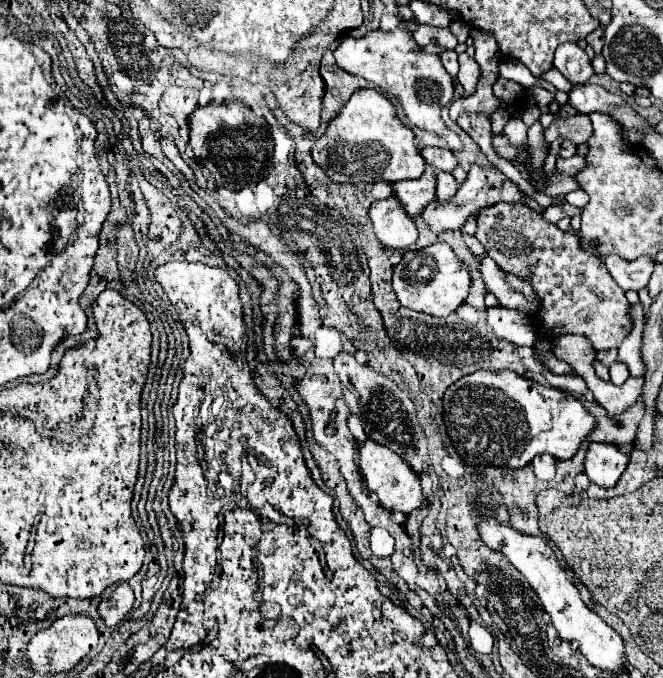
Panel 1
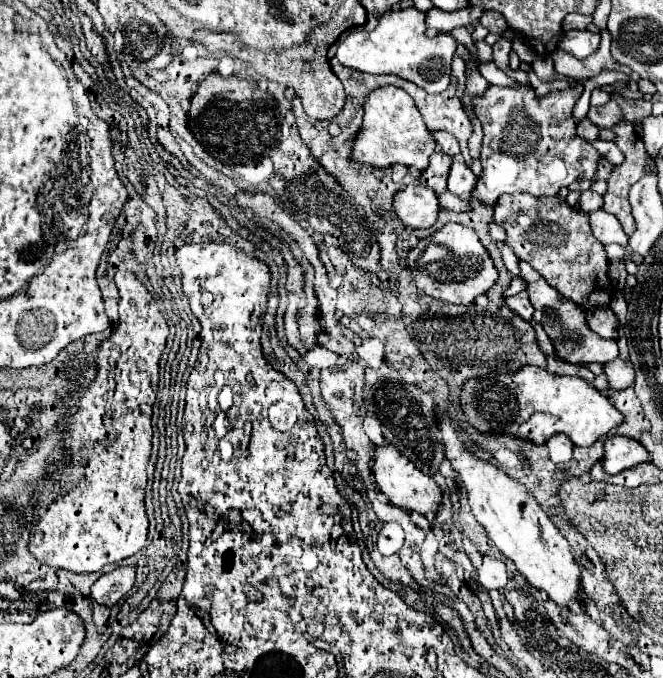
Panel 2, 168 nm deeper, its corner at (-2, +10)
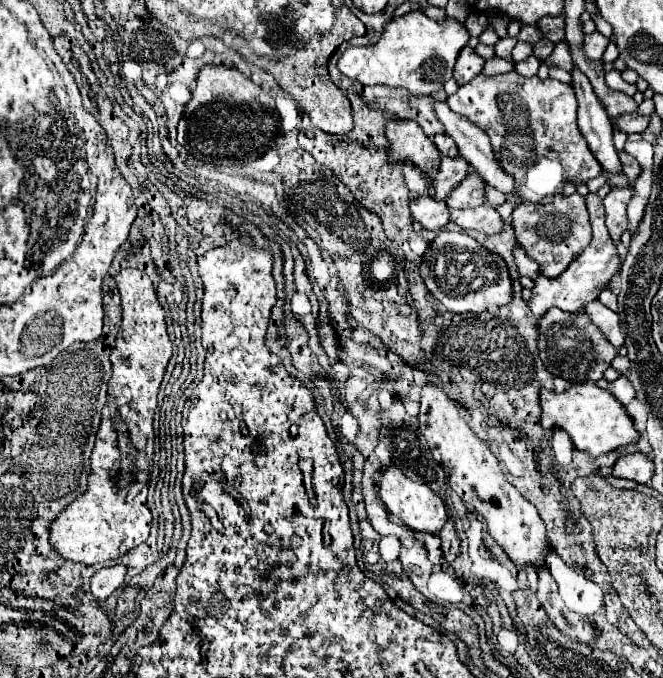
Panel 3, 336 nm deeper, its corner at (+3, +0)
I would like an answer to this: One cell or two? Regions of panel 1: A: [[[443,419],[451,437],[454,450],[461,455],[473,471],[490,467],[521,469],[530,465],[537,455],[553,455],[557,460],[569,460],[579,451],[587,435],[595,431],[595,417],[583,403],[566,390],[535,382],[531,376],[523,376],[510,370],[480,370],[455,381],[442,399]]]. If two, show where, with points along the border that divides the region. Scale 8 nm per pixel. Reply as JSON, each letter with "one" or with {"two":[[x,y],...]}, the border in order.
{"A":"one"}

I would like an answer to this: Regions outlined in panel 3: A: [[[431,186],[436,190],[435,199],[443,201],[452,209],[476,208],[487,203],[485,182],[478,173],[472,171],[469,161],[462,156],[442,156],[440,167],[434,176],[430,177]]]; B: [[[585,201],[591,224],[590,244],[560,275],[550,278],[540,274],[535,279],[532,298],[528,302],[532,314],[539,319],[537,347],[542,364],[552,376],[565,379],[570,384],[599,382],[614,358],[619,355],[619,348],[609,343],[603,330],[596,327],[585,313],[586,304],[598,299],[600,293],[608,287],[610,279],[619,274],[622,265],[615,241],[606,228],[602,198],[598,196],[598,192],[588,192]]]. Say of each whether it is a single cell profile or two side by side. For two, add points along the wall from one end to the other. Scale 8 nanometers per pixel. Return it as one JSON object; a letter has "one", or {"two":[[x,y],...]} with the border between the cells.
{"A":{"two":[[471,170],[448,194],[445,200]]},"B":{"two":[[584,310],[566,313],[561,309],[553,307],[539,319]]}}

